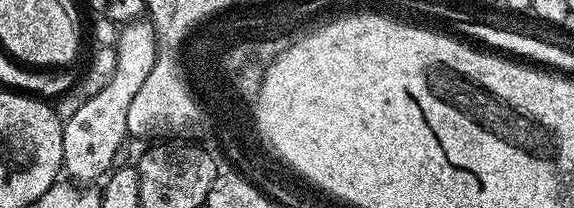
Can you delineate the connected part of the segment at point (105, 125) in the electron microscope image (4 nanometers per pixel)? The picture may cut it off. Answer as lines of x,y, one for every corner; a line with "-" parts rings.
140,19
133,23
126,24
120,31
118,41
115,41
116,51
116,65
115,73
112,79
97,94
89,95
86,102
81,104
73,113
73,115
64,122
62,131
63,137
63,153
64,161
62,168
68,178
71,178
77,183
91,183
95,178
102,178
113,165
113,157
120,149
123,139
128,136
126,129
127,125
127,111
131,107
132,101
137,93
139,93
140,86
146,81
147,76
154,68
155,57
157,56
157,38
154,37
153,24
147,19

